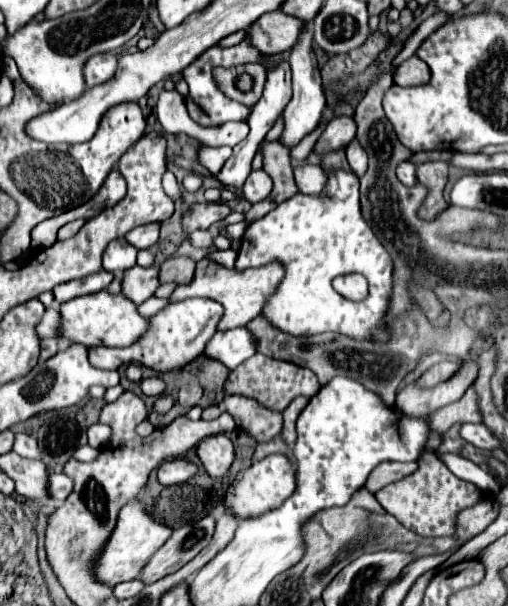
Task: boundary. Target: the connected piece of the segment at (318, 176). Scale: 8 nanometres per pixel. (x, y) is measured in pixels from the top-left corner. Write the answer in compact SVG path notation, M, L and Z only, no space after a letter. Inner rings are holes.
M302 165L302 167L296 167L294 169L294 179L296 179L296 185L300 189L300 193L310 193L310 195L316 195L320 193L324 187L326 187L326 173L320 165Z

